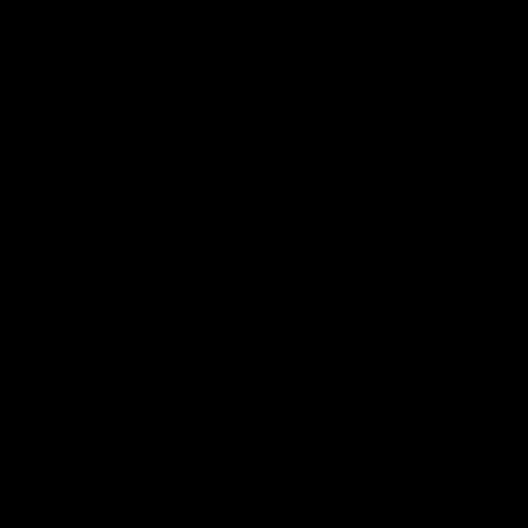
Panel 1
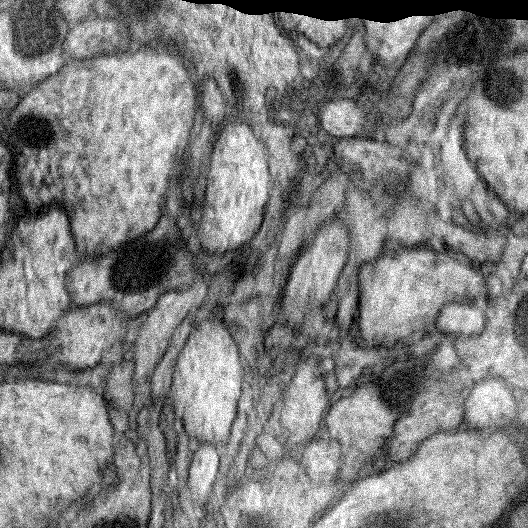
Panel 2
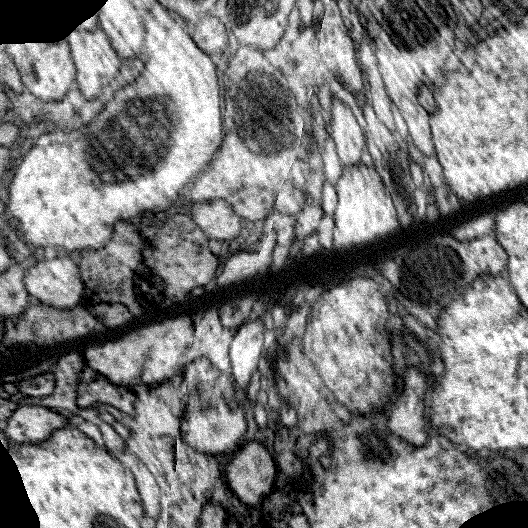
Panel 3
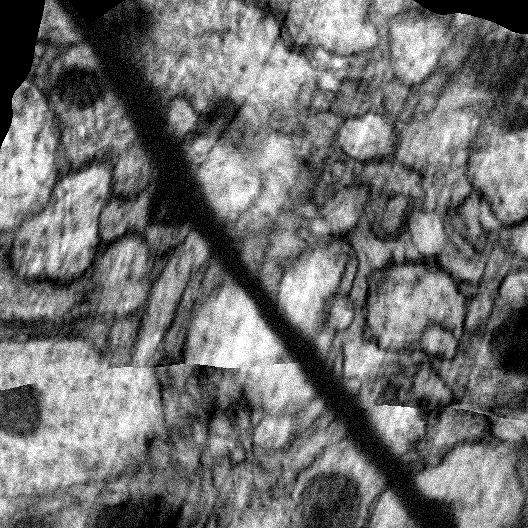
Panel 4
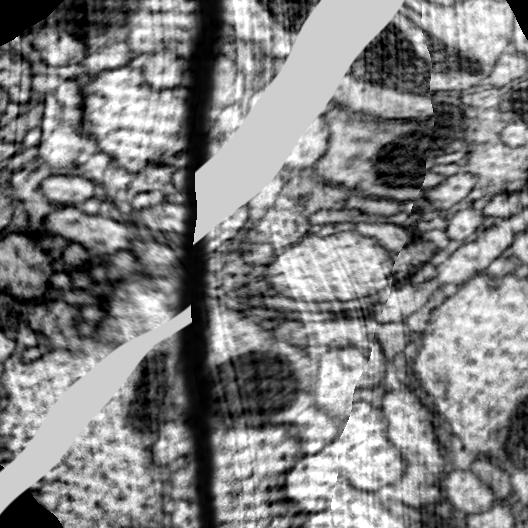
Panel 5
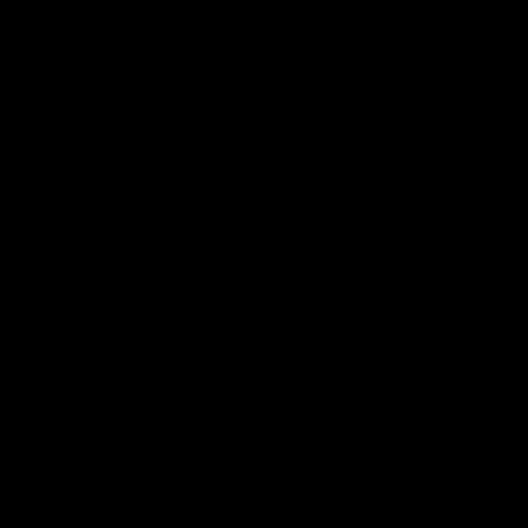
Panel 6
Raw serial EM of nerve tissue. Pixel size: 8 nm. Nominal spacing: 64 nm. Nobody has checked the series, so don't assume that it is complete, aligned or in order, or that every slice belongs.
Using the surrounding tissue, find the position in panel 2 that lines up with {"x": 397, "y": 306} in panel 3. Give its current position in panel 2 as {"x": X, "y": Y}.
{"x": 189, "y": 231}

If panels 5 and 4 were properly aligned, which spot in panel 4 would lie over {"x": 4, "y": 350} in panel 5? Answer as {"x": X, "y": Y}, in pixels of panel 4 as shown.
{"x": 325, "y": 81}

